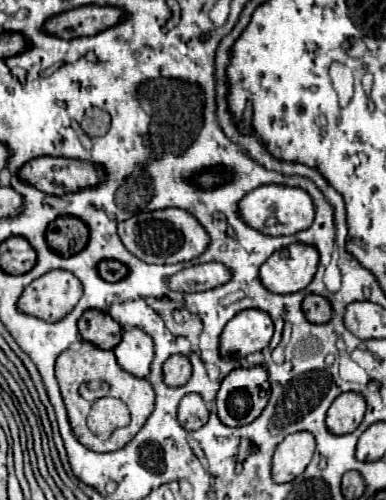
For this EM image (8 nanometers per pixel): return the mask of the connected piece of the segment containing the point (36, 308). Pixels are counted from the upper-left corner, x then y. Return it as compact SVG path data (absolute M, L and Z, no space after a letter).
M50 270L24 288L18 308L46 322L56 322L76 306L80 296L82 284L72 272Z

